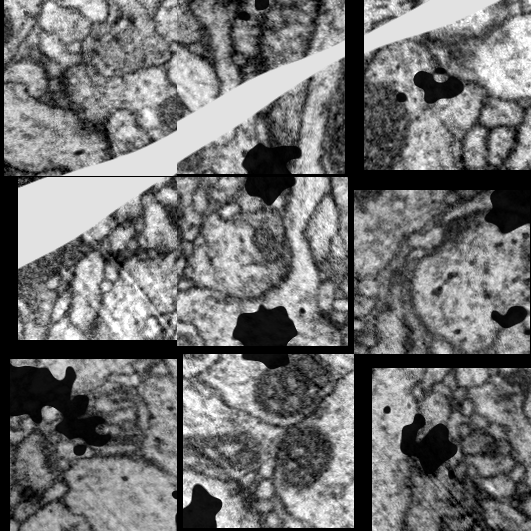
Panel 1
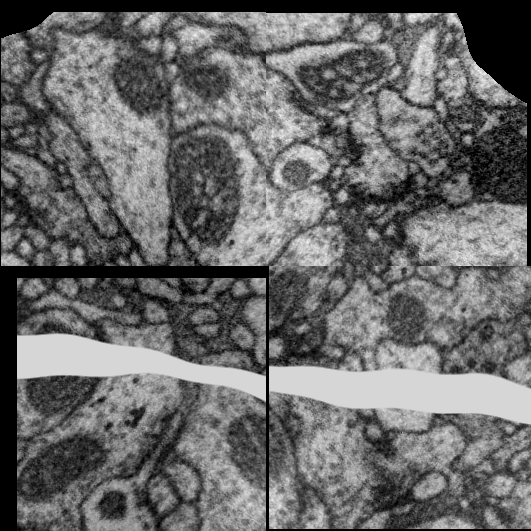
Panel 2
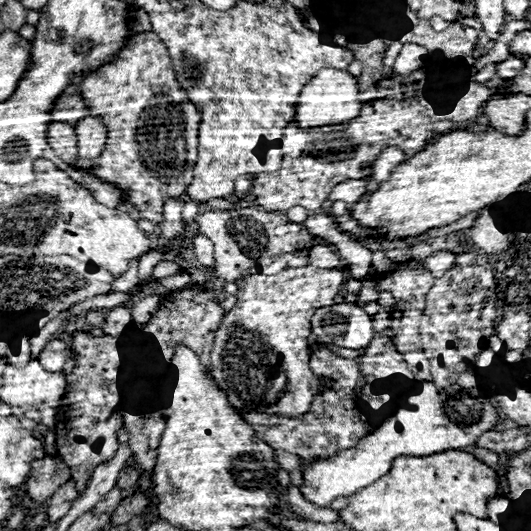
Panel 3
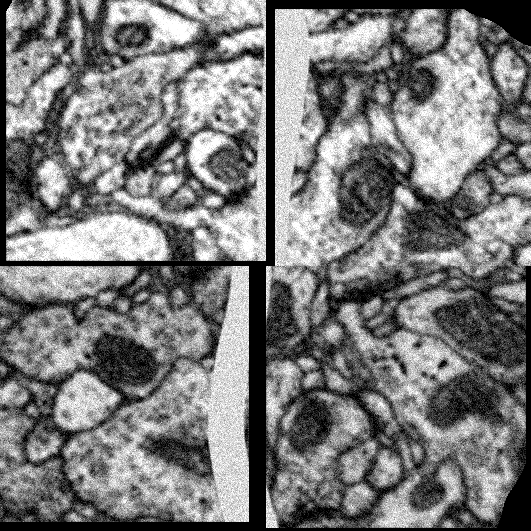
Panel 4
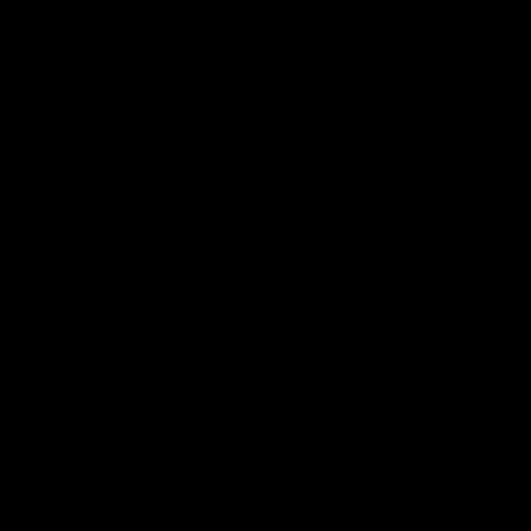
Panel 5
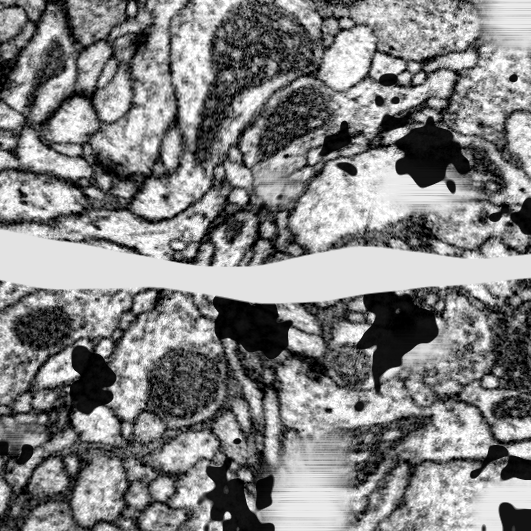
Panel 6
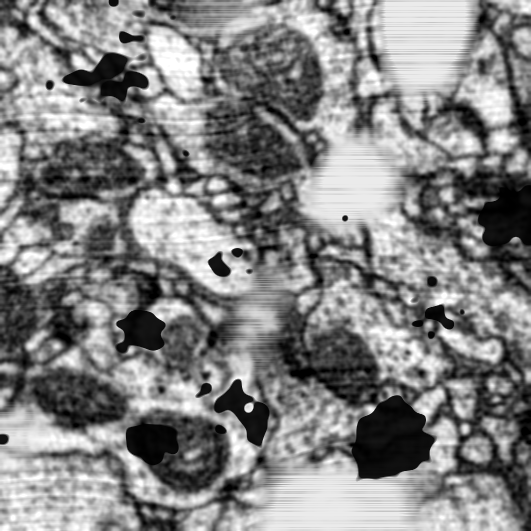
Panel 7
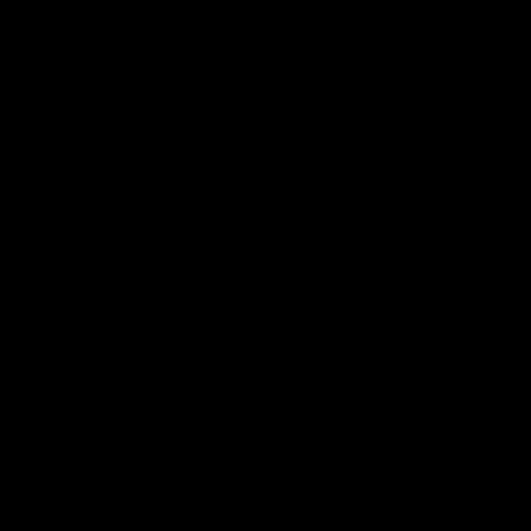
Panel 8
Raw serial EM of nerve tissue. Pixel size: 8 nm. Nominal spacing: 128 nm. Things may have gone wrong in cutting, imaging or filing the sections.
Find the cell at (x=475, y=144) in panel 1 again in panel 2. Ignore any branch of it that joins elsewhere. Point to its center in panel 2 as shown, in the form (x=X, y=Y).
(x=188, y=482)

